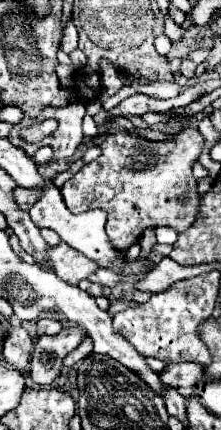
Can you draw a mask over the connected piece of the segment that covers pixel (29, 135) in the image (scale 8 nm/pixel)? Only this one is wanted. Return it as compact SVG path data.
M46 119L46 121L42 121L42 123L36 123L36 125L30 125L30 127L20 129L18 135L20 135L20 139L24 139L24 141L36 143L36 141L48 137L52 131L56 131L56 125L58 125L56 119Z

